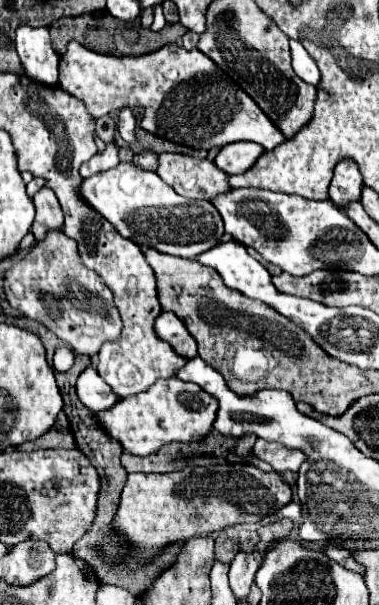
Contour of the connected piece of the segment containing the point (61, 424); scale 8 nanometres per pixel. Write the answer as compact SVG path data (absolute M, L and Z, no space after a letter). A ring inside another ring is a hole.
M63 412L57 416L57 420L49 432L45 432L37 440L31 440L31 442L17 446L17 450L23 450L23 452L25 450L37 450L37 448L75 448L73 432L71 432L71 426L69 426Z

